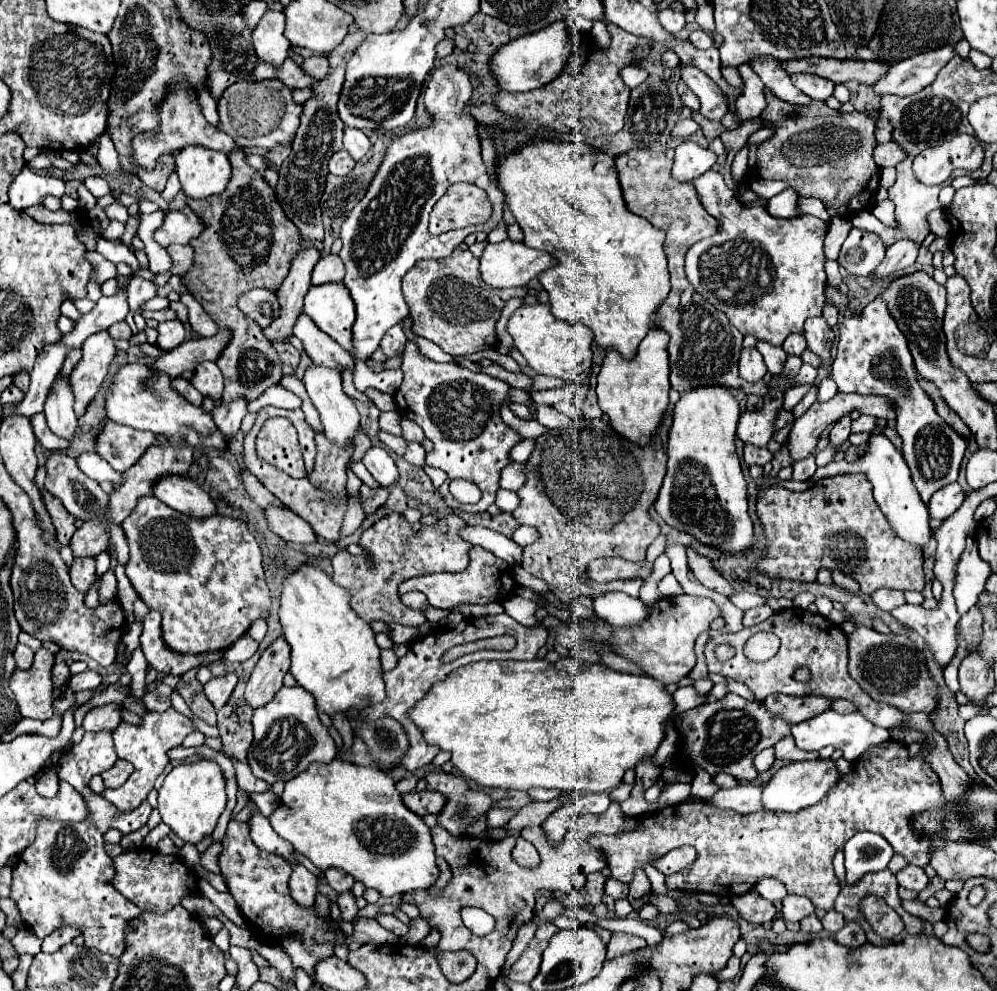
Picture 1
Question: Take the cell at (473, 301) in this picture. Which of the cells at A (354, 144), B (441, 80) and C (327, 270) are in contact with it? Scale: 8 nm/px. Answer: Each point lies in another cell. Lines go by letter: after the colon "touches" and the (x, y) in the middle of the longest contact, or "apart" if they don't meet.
A: apart
B: touches (413, 266)
C: apart

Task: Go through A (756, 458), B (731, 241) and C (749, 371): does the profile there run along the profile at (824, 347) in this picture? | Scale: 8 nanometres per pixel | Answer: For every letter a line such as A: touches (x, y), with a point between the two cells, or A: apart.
A: apart
B: touches (806, 319)
C: apart

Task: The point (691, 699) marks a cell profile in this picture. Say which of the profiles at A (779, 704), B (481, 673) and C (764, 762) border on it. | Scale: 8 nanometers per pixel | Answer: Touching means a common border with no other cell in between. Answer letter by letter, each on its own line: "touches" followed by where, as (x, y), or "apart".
A: apart
B: touches (674, 703)
C: apart

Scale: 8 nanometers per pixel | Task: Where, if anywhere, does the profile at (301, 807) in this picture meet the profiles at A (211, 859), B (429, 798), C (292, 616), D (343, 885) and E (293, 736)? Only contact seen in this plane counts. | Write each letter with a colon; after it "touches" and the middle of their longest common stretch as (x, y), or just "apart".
A: apart
B: touches (409, 808)
C: touches (339, 714)
D: touches (343, 871)
E: touches (313, 762)

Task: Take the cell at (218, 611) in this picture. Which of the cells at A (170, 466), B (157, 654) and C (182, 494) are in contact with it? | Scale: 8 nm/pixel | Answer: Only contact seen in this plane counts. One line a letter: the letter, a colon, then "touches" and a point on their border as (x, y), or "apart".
A: touches (136, 505)
B: touches (162, 629)
C: touches (181, 512)

